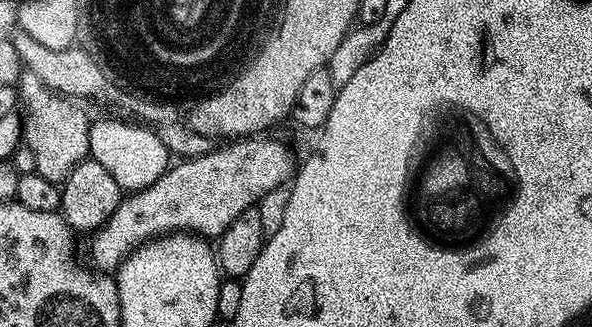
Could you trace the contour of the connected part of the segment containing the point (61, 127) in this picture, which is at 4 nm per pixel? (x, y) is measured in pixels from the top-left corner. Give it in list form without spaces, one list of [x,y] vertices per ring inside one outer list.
[[[23,72],[18,78],[16,88],[20,109],[24,114],[22,135],[24,143],[36,159],[35,173],[44,175],[44,179],[61,186],[68,179],[68,175],[72,175],[74,168],[90,157],[89,129],[92,117],[82,110],[85,108],[77,100],[54,93],[31,73]]]

